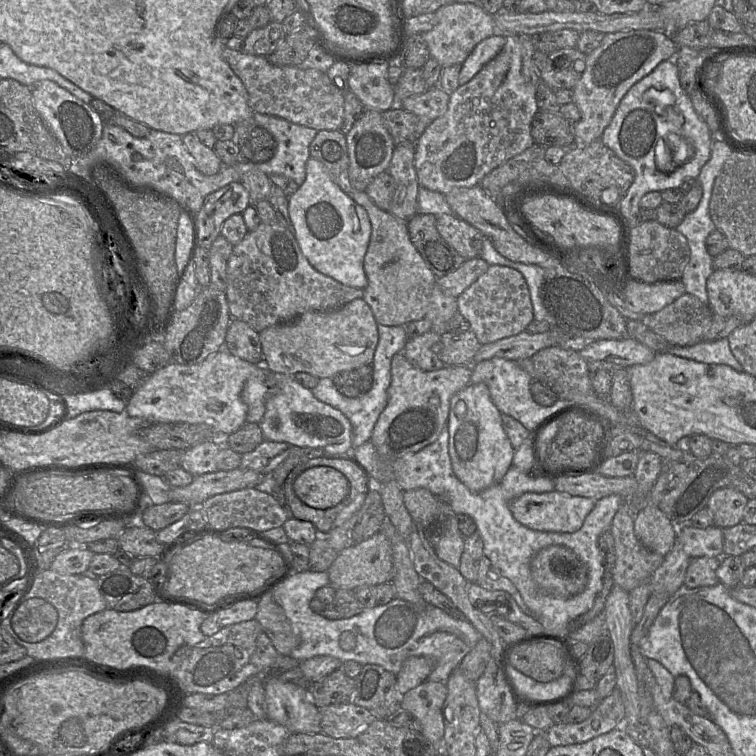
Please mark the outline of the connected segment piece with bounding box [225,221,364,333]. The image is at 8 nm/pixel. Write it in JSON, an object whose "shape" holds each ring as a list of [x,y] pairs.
{"shape":[[[260,223],[254,231],[233,246],[232,253],[226,261],[227,288],[226,298],[230,315],[241,320],[260,333],[265,328],[277,323],[293,320],[307,311],[330,311],[346,303],[363,298],[364,290],[346,286],[339,281],[317,271],[303,255],[291,229],[279,224]]]}

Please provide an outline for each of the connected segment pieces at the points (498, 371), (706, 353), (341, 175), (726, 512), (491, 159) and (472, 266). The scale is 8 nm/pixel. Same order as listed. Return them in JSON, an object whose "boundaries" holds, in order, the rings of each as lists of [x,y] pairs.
{"boundaries":[[[[497,357],[475,364],[471,372],[471,384],[487,385],[491,400],[499,411],[518,420],[530,432],[547,416],[569,406],[570,403],[558,399],[555,404],[548,407],[537,404],[530,392],[532,381],[530,375],[519,366],[517,361]]],[[[728,338],[715,341],[700,341],[692,346],[670,346],[664,352],[697,362],[729,365],[737,372],[744,371],[742,365],[731,352]]],[[[319,130],[309,145],[310,156],[322,162],[331,179],[350,194],[354,187],[349,180],[349,155],[346,135],[338,130]]],[[[732,486],[714,491],[707,502],[713,524],[724,529],[743,522],[748,500],[742,492]]],[[[507,36],[506,39],[506,44],[502,50],[491,61],[483,66],[482,69],[470,81],[460,85],[454,92],[450,94],[447,111],[442,116],[431,121],[417,140],[415,145],[414,168],[420,186],[432,191],[446,194],[453,188],[472,187],[479,185],[482,178],[494,168],[515,157],[516,155],[519,155],[535,144],[531,136],[531,123],[534,115],[539,110],[536,102],[536,86],[529,83],[522,73],[521,39],[518,36]]],[[[480,257],[465,260],[455,271],[438,277],[436,284],[446,295],[457,298],[477,278],[484,274],[489,266]]]]}

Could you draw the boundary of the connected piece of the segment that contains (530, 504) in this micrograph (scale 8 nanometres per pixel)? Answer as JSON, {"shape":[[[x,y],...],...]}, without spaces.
{"shape":[[[556,490],[544,493],[527,492],[511,500],[509,509],[519,523],[532,530],[571,533],[581,528],[595,502],[592,498],[573,496]]]}

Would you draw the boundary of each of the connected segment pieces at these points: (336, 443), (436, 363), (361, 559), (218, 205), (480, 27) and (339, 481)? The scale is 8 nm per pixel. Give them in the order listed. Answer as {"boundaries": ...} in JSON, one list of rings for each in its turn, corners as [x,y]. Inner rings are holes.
{"boundaries":[[[[271,373],[271,393],[260,422],[264,440],[286,442],[291,446],[322,448],[326,454],[350,455],[352,425],[337,408],[318,400],[311,389],[302,386],[294,375]]],[[[430,330],[409,338],[403,350],[409,362],[424,371],[439,370],[445,366],[439,358],[440,335]]],[[[379,531],[370,538],[353,543],[340,551],[328,569],[330,585],[335,589],[356,589],[363,585],[377,586],[391,582],[393,576],[392,547],[387,536]]],[[[232,182],[209,194],[196,214],[199,246],[210,249],[224,221],[233,214],[242,214],[250,204],[249,192],[241,182]]],[[[453,2],[442,5],[435,13],[437,24],[421,36],[428,46],[430,57],[435,58],[442,67],[462,64],[479,42],[493,35],[501,35],[495,26],[494,15],[488,14],[477,4]]],[[[327,466],[302,471],[293,482],[297,497],[315,509],[328,509],[342,502],[349,493],[349,481],[340,471]]]]}

